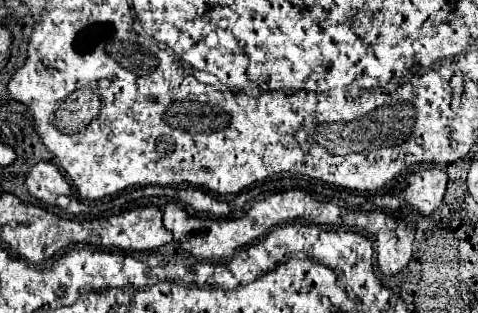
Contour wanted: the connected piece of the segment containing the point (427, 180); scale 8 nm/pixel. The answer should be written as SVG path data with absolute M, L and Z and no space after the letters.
M426 168L408 174L408 184L406 190L400 192L400 198L412 210L428 216L440 206L446 192L446 184L448 184L448 176L442 168Z

